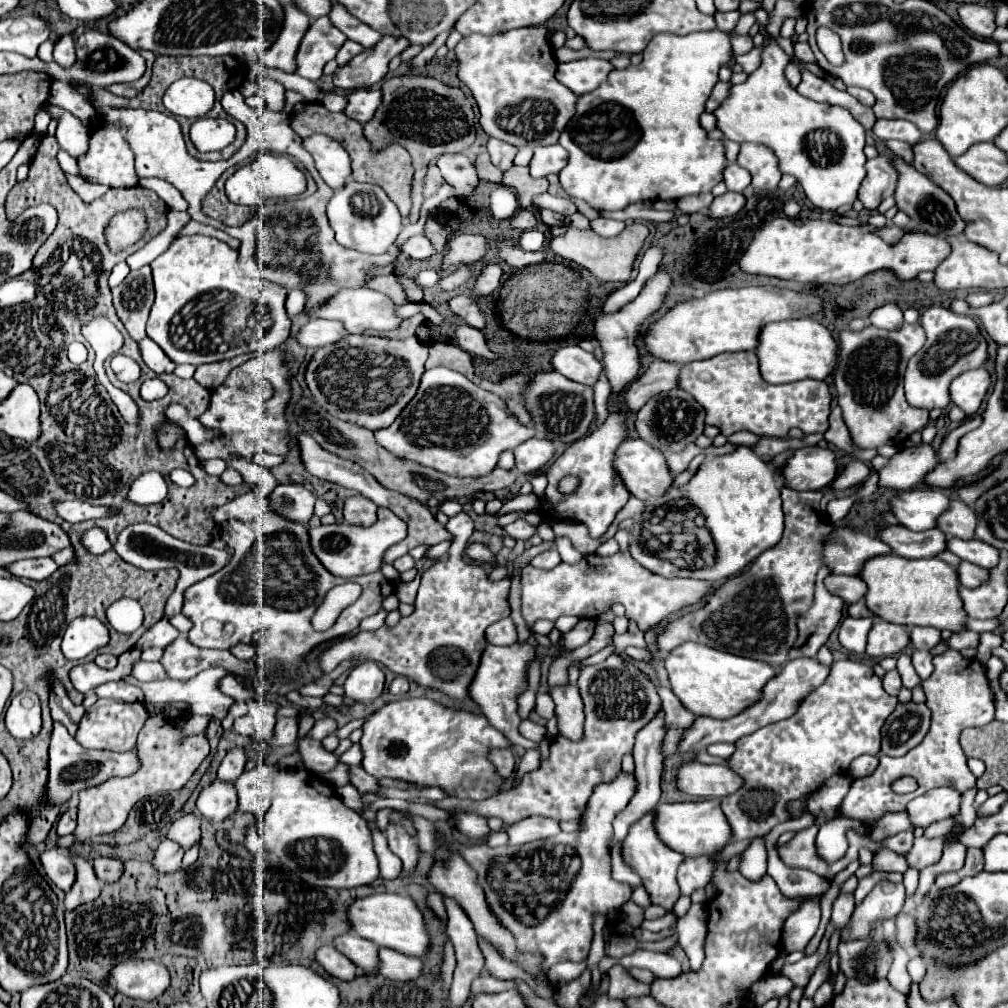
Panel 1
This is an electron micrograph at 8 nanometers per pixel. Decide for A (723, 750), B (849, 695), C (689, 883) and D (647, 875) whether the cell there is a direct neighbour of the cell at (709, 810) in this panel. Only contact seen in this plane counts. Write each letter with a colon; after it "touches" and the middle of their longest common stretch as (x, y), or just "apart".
A: apart
B: touches (726, 820)
C: touches (697, 856)
D: touches (661, 838)

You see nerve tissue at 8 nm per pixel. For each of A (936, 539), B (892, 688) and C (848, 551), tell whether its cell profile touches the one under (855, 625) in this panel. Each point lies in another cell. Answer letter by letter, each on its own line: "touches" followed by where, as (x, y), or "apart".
A: apart
B: apart
C: apart

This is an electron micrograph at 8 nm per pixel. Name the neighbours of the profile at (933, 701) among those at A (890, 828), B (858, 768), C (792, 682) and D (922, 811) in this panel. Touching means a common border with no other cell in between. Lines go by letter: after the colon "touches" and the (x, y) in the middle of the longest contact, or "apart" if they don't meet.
A: touches (888, 813)
B: touches (871, 772)
C: apart
D: touches (932, 789)

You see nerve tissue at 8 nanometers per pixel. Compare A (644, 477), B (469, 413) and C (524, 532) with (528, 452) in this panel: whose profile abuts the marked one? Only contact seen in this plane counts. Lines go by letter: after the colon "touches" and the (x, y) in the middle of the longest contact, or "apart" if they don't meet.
A: apart
B: touches (524, 441)
C: apart

